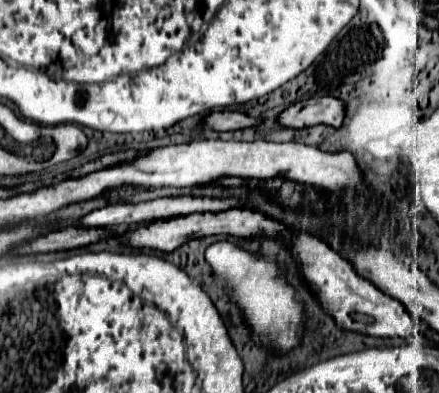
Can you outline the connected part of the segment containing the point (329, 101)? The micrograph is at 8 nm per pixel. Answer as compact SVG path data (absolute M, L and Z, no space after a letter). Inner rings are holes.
M323 96L295 102L293 106L279 114L277 122L285 128L307 128L315 124L329 124L339 128L343 116L345 116L343 102L333 96Z

